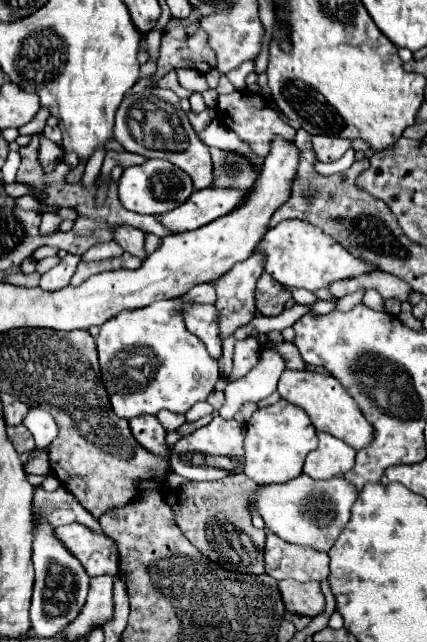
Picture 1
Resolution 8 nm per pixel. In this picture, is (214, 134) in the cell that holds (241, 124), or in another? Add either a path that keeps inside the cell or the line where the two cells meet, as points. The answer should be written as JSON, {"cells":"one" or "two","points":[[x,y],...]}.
{"cells":"two","points":[[218,118],[225,127],[231,128],[240,137],[240,140],[246,142],[252,149],[252,152],[256,153],[256,156],[265,157]]}

